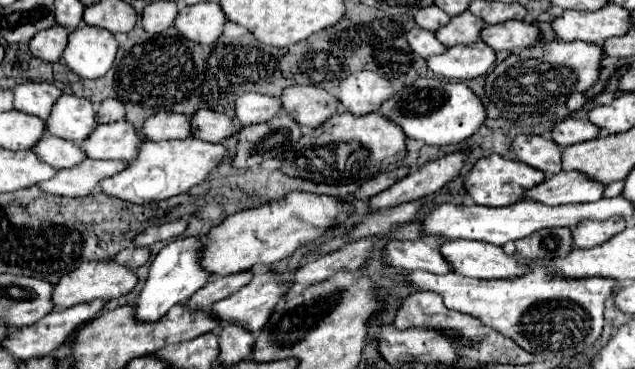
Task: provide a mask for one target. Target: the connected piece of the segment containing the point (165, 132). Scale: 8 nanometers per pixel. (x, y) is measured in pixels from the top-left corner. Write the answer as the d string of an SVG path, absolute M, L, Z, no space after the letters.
M156 113L142 123L142 135L150 141L162 139L184 139L192 133L186 115L170 115L170 113Z

